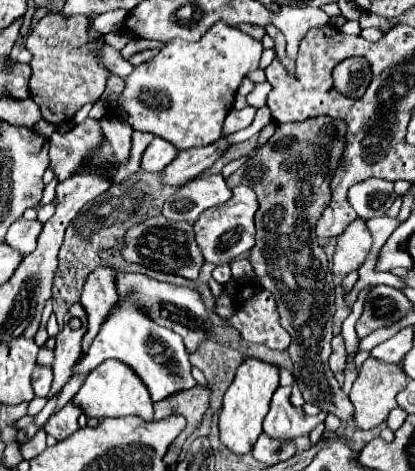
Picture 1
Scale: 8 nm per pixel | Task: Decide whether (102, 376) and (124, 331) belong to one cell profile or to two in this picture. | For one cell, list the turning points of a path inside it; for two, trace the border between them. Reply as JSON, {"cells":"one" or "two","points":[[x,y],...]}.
{"cells":"two","points":[[87,375],[93,369],[102,365],[103,361],[107,359],[118,359],[120,362],[131,366],[135,373]]}

